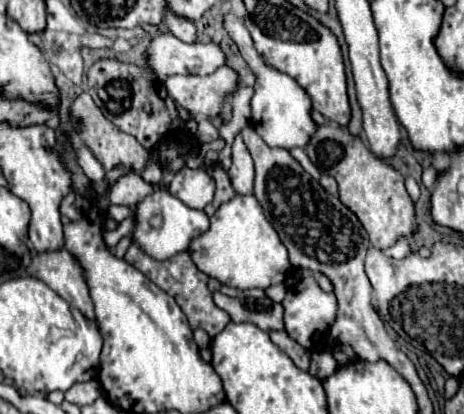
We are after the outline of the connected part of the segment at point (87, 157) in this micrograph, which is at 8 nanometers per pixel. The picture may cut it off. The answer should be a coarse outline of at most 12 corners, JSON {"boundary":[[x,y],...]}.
{"boundary":[[85,145],[77,147],[77,159],[91,181],[103,185],[101,163]]}

